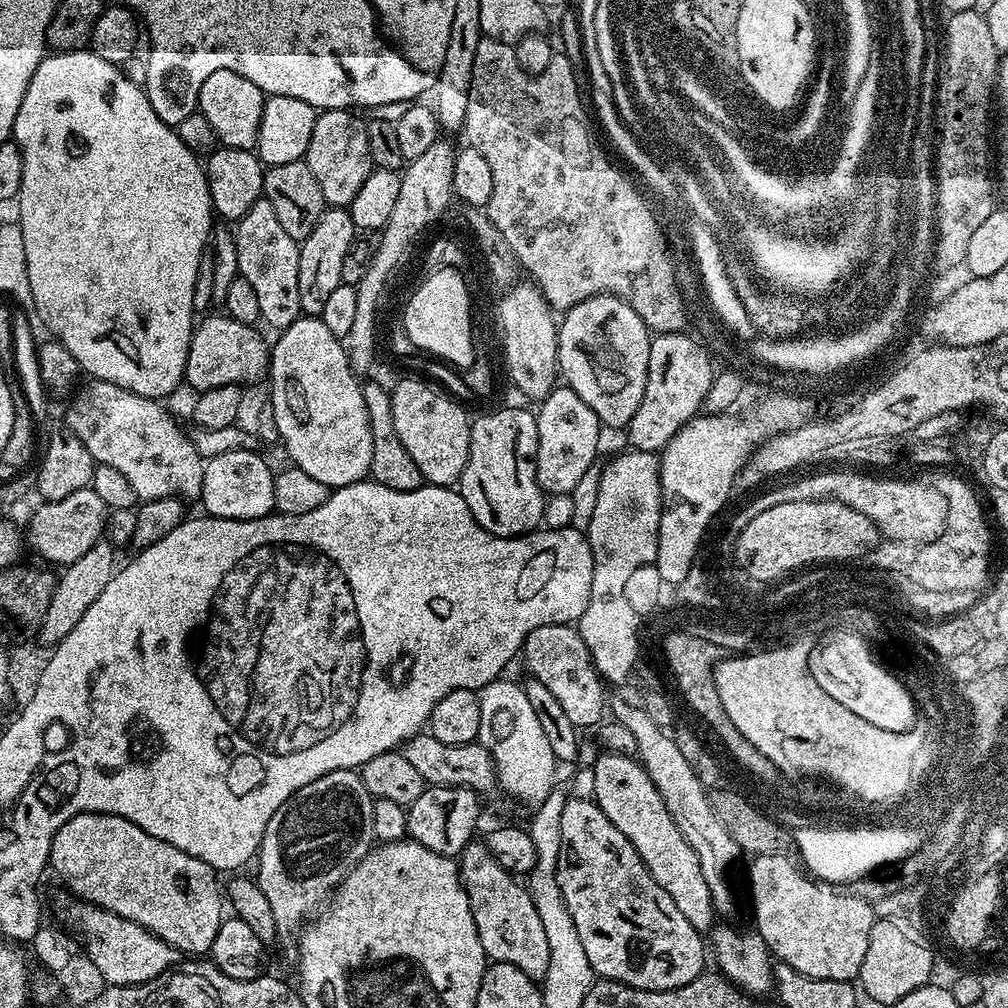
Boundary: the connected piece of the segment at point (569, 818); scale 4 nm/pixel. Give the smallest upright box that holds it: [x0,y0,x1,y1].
[557,798,666,983]

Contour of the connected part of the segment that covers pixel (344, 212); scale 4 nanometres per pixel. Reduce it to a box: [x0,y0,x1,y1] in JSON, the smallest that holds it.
[298,206,358,317]

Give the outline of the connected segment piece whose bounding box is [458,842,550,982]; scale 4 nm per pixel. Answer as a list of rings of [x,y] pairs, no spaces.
[[[469,842],[458,857],[460,885],[466,890],[474,926],[482,942],[482,950],[489,961],[518,966],[522,974],[532,980],[543,981],[550,970],[550,942],[546,942],[546,930],[542,918],[534,906],[527,887],[520,884],[491,852],[487,843]]]

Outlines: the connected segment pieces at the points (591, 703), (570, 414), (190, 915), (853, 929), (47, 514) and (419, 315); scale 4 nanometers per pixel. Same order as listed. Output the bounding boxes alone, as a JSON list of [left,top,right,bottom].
[[522,624,606,730],[535,386,602,497],[48,812,226,954],[748,854,874,981],[26,487,106,566],[403,269,475,370]]

